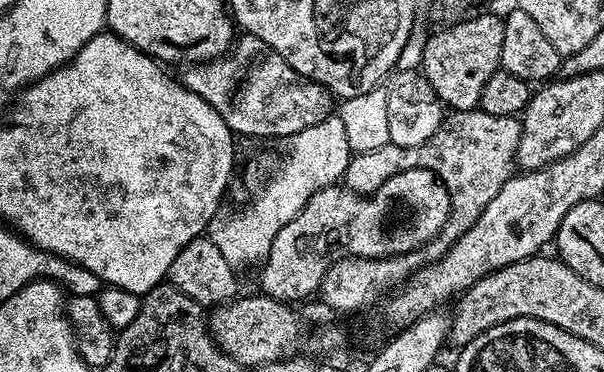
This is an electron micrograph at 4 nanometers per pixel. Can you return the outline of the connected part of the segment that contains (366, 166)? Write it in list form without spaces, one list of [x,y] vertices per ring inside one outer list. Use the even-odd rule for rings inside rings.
[[[480,108],[454,110],[444,115],[444,121],[438,131],[419,147],[397,147],[388,144],[375,148],[373,151],[354,153],[345,169],[343,185],[346,190],[351,190],[354,194],[368,196],[375,193],[384,182],[391,180],[391,176],[395,176],[399,172],[404,170],[430,170],[437,180],[443,183],[449,194],[451,207],[449,219],[439,235],[439,242],[442,242],[442,247],[448,248],[454,246],[472,228],[475,220],[479,220],[483,208],[487,208],[487,204],[491,204],[491,200],[495,200],[499,188],[503,188],[503,184],[508,178],[514,177],[520,139],[521,123],[517,118],[487,116],[487,112],[483,112]]]

